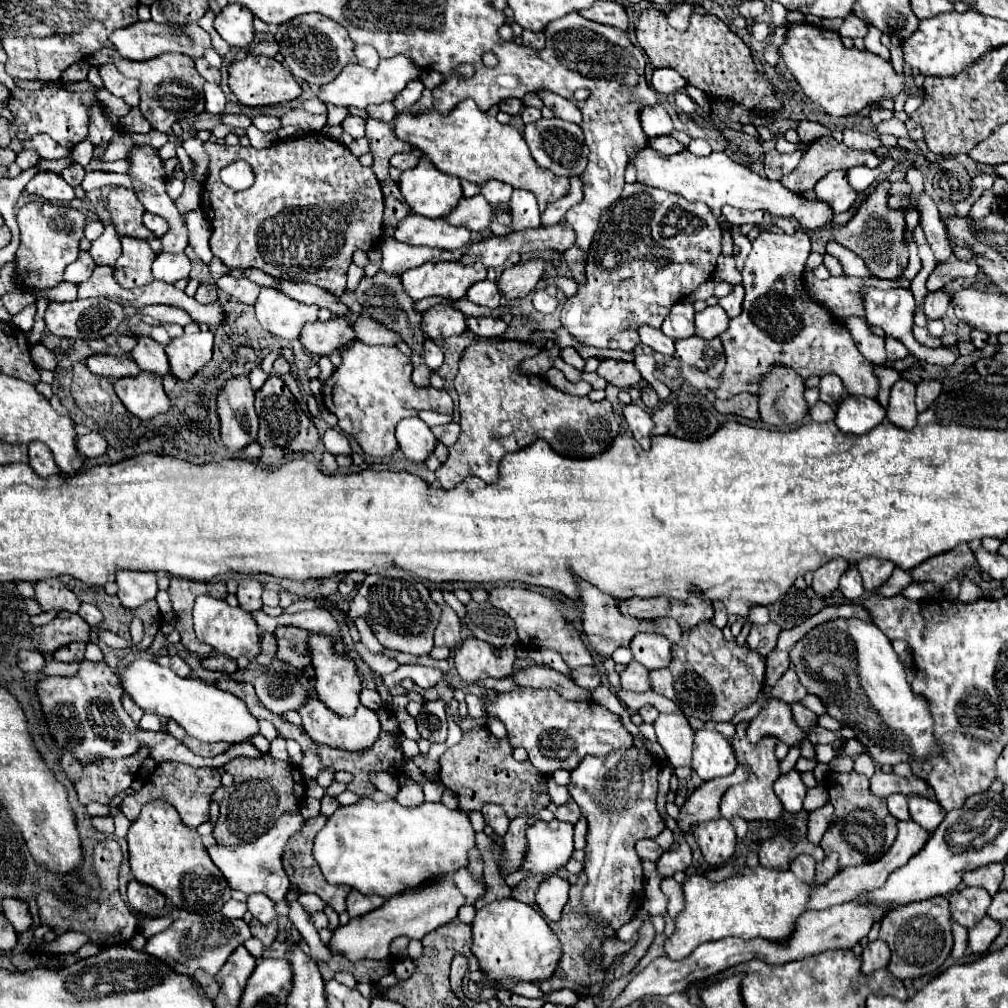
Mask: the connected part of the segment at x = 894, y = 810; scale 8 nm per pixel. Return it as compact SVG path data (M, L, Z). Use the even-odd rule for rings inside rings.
M892 794L892 796L888 796L888 810L898 820L910 820L908 796L906 794Z

